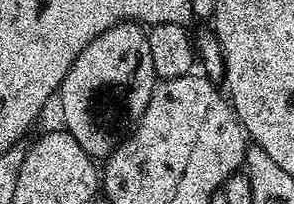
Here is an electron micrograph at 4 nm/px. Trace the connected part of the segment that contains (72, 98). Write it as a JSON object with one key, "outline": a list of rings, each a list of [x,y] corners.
{"outline":[[[134,21],[117,23],[109,27],[109,31],[97,35],[97,39],[93,39],[93,43],[89,43],[89,47],[85,47],[85,51],[77,55],[73,67],[69,67],[69,75],[65,75],[57,94],[59,109],[63,112],[62,128],[71,133],[77,143],[81,143],[90,157],[106,159],[141,119],[145,107],[149,107],[149,99],[156,84],[153,55],[149,55],[147,29]]]}

